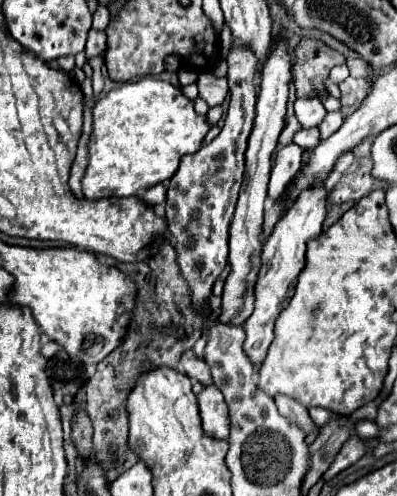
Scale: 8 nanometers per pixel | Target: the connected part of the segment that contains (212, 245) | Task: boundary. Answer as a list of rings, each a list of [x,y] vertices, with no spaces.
[[[235,47],[227,55],[227,65],[231,101],[225,117],[225,127],[195,155],[183,157],[177,173],[169,179],[167,187],[167,229],[177,241],[177,261],[183,277],[191,287],[195,307],[203,307],[209,301],[211,287],[227,265],[229,223],[233,219],[237,193],[243,181],[247,137],[255,119],[257,57],[249,47]]]

